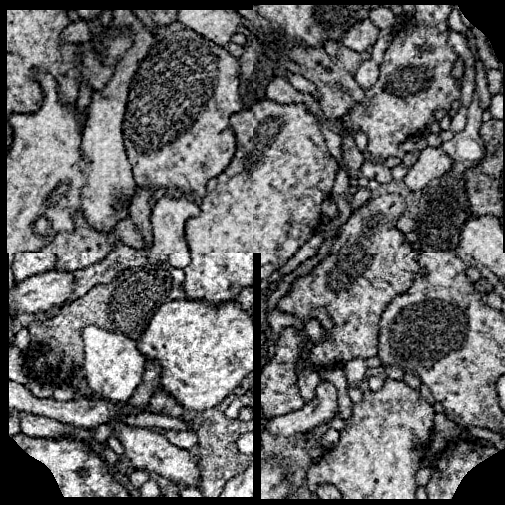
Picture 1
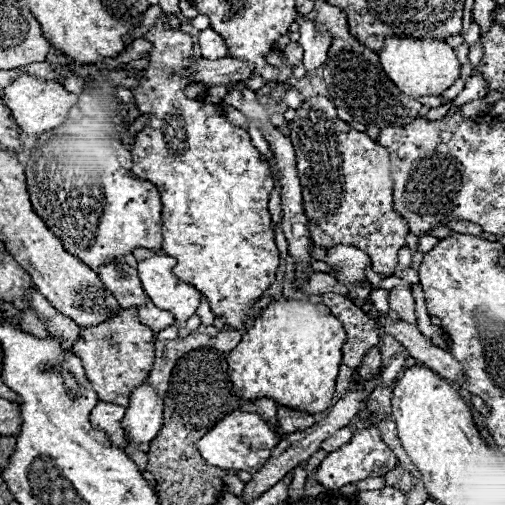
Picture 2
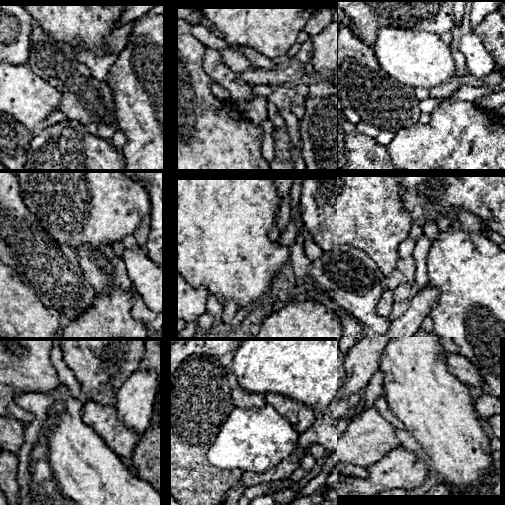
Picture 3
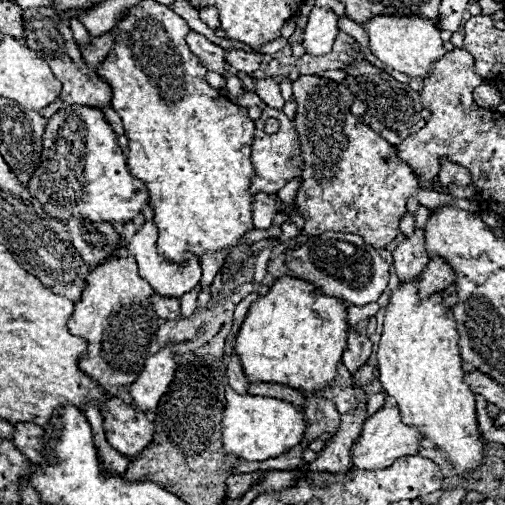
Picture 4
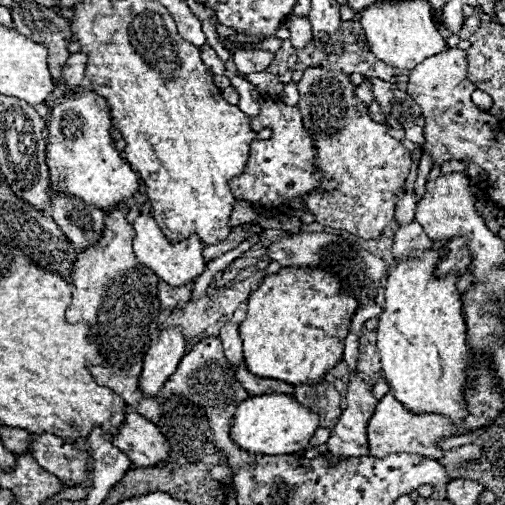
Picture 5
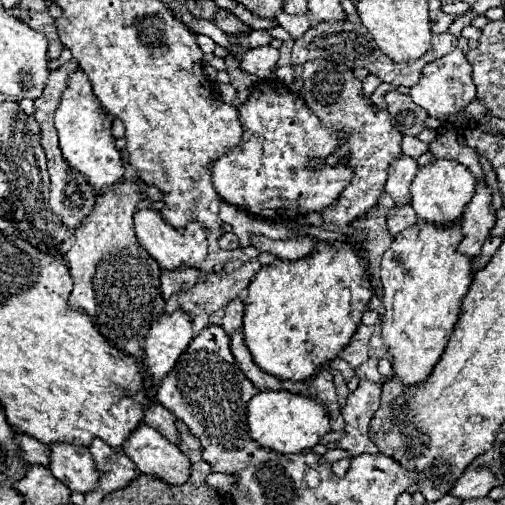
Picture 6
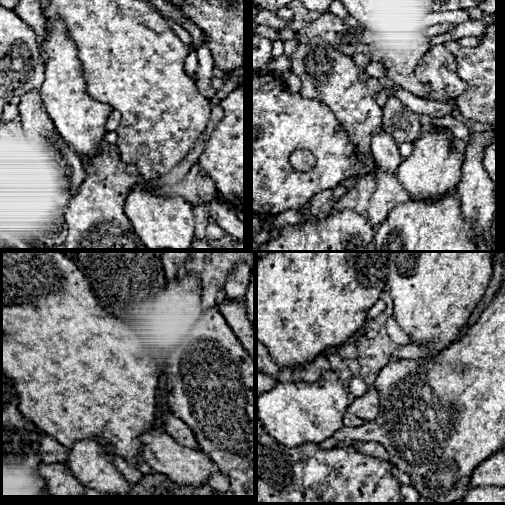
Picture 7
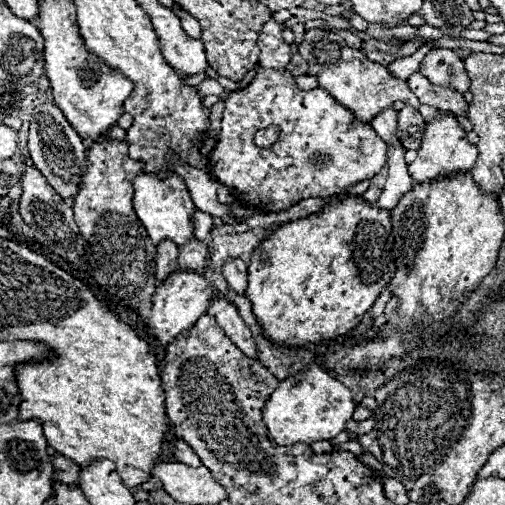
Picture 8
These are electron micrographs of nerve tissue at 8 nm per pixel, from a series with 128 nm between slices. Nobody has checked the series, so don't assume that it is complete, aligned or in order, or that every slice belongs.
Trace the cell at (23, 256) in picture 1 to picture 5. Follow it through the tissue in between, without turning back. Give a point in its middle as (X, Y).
(142, 440)

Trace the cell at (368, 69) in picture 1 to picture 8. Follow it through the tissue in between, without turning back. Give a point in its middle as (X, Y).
(276, 54)

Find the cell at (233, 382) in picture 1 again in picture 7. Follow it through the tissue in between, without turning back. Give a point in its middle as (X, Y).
(315, 290)

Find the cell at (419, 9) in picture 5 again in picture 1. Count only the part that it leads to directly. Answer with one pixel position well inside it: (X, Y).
(488, 252)

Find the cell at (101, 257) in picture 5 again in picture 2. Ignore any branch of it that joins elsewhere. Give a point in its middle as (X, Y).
(118, 355)

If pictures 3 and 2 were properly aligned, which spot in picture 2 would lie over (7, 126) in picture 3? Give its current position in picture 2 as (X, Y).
(13, 120)

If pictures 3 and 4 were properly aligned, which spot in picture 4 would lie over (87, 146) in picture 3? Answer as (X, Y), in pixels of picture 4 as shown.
(93, 140)

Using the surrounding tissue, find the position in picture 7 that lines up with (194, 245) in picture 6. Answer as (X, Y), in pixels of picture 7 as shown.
(184, 240)

